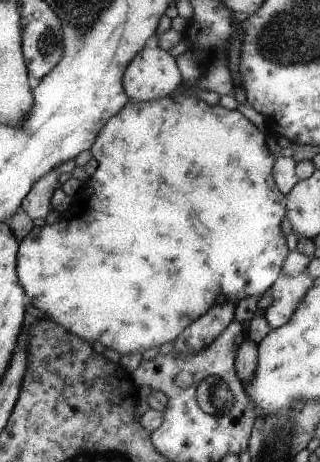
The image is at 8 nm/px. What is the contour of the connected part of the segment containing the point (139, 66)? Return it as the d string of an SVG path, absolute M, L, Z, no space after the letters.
M153 41L130 60L121 77L124 93L130 99L143 102L168 96L182 81L174 57Z

